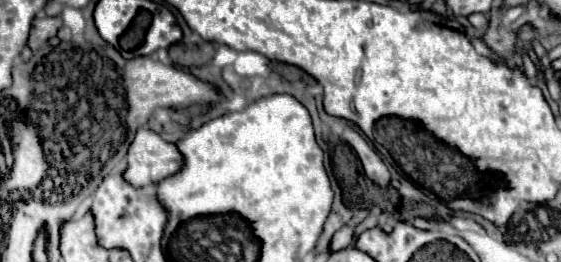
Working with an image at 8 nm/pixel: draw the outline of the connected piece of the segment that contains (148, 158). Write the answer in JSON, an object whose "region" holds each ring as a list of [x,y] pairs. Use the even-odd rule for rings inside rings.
{"region":[[[139,127],[135,139],[127,151],[127,167],[123,171],[123,179],[145,191],[155,191],[155,185],[173,173],[179,171],[183,163],[181,153],[175,143],[165,141],[161,135]]]}

